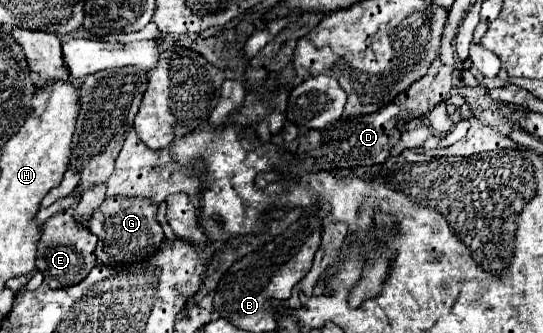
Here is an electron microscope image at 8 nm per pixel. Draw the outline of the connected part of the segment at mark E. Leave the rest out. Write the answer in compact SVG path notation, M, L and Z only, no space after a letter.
M60 211L44 223L44 231L38 241L36 269L44 275L44 283L54 289L76 285L96 265L94 249L96 249L96 235L92 235L90 229L84 227L74 215L70 215L68 211Z

